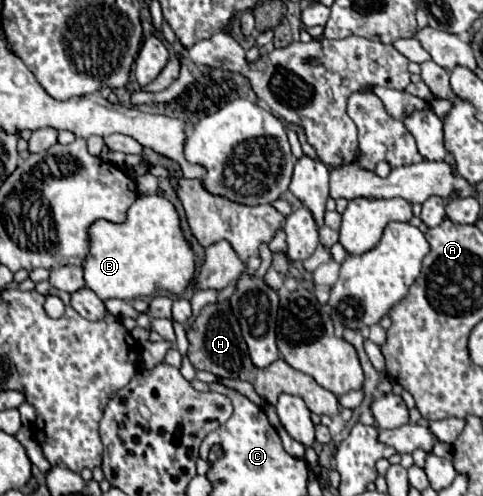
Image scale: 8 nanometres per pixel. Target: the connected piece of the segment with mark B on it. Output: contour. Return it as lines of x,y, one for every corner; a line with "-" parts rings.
155,193
137,197
137,201
129,207
123,223
97,219
89,227
89,253
83,261
83,271
85,271
85,287
89,287
103,301
111,297
117,299
149,297
157,289
167,289
171,293
181,295
195,273
195,255
187,245
187,241
183,239
175,207
167,199

